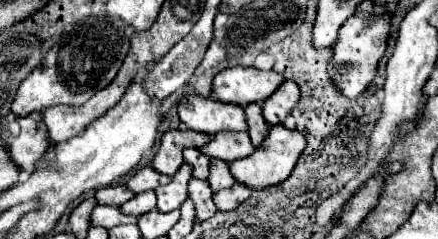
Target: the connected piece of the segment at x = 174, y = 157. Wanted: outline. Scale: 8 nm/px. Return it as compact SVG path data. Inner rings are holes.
M169 129L161 137L161 147L153 159L153 169L159 173L165 173L165 175L173 175L183 163L181 151L185 147L201 147L209 141L211 141L211 135L205 135L199 131Z

